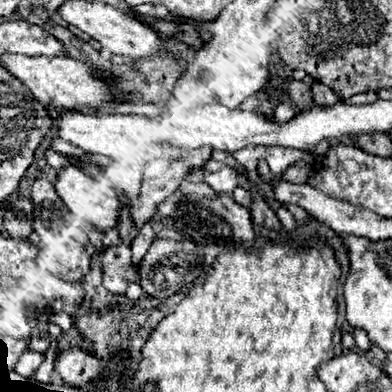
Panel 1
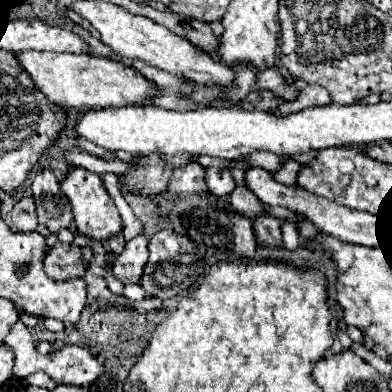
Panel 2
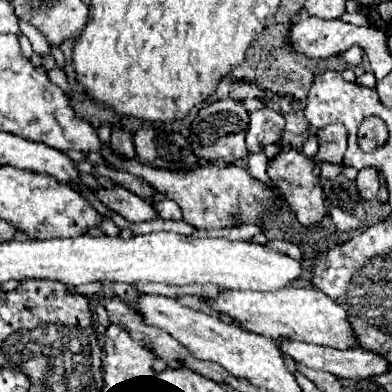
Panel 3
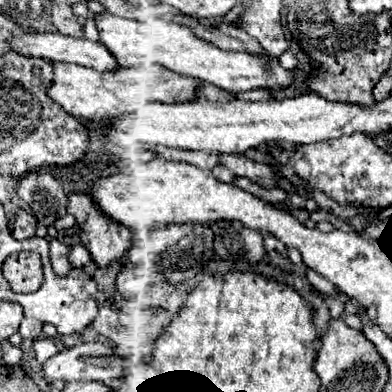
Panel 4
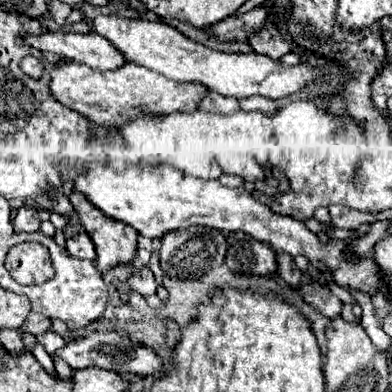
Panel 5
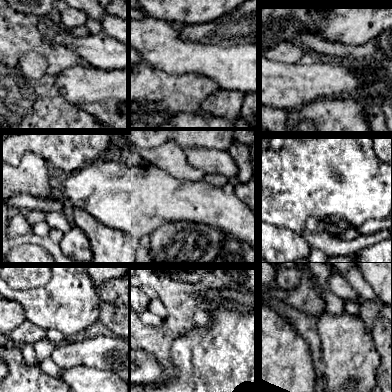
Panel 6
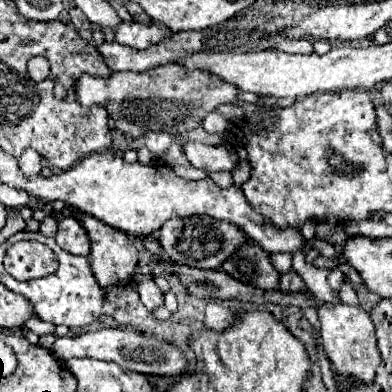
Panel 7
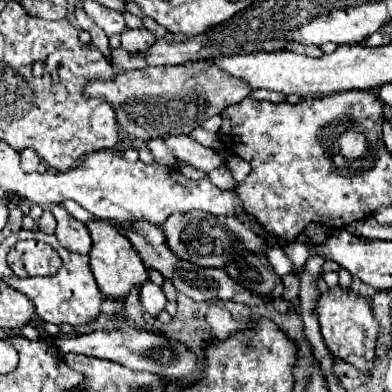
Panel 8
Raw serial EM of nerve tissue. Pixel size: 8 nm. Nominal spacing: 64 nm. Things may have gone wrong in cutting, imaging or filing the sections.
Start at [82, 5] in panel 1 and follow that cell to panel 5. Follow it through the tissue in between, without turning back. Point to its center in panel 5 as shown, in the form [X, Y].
[151, 44]

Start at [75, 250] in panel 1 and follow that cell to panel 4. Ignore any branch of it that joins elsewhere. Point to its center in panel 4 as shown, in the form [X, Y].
[59, 252]

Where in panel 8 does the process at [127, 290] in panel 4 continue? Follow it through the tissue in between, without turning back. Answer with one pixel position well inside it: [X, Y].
[154, 299]

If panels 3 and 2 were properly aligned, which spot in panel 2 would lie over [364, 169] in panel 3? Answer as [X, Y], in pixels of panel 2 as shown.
[29, 231]

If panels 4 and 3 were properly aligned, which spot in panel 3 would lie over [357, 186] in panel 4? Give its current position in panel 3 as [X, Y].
[35, 191]

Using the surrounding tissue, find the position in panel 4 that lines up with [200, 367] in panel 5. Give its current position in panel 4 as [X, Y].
[194, 360]

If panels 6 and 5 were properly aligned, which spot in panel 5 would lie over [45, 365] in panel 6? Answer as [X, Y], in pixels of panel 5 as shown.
[54, 358]

